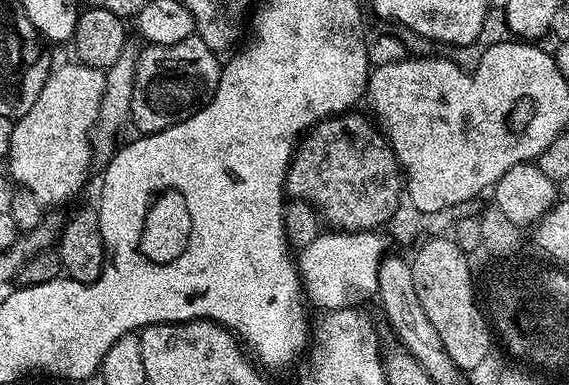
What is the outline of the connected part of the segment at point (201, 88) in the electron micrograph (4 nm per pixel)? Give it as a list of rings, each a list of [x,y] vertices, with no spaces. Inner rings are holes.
[[[194,34],[188,36],[183,42],[178,44],[154,44],[142,47],[141,57],[137,59],[137,69],[135,70],[135,93],[133,106],[131,109],[131,124],[134,124],[141,134],[150,132],[162,132],[164,128],[185,120],[192,112],[197,111],[202,104],[209,103],[212,95],[217,90],[217,83],[221,81],[222,65],[217,64],[218,53],[213,52],[202,42],[200,36]]]

